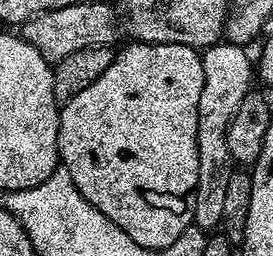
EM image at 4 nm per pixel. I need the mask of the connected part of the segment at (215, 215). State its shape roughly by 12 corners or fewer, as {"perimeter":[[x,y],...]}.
{"perimeter":[[244,46],[204,48],[193,223],[220,228],[227,129],[255,83]]}

